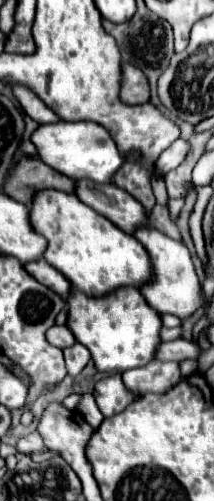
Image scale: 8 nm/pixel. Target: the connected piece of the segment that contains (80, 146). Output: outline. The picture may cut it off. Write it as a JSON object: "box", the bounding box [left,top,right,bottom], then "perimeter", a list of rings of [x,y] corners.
{"box":[32,121,124,185],"perimeter":[[[60,121],[54,125],[40,125],[32,135],[32,143],[36,145],[38,155],[46,165],[50,165],[52,169],[56,169],[76,181],[90,179],[94,183],[108,183],[110,185],[110,183],[114,183],[114,175],[118,173],[118,169],[124,163],[110,133],[98,123]]]}

